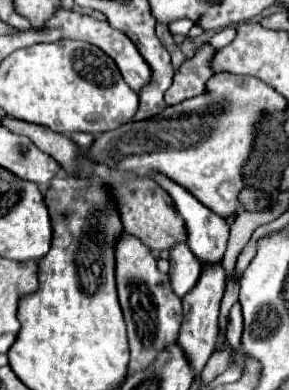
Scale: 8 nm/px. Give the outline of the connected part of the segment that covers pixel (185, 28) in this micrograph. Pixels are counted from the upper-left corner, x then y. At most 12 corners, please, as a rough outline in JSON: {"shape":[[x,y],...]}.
{"shape":[[176,19],[168,23],[172,35],[188,35],[190,19]]}

